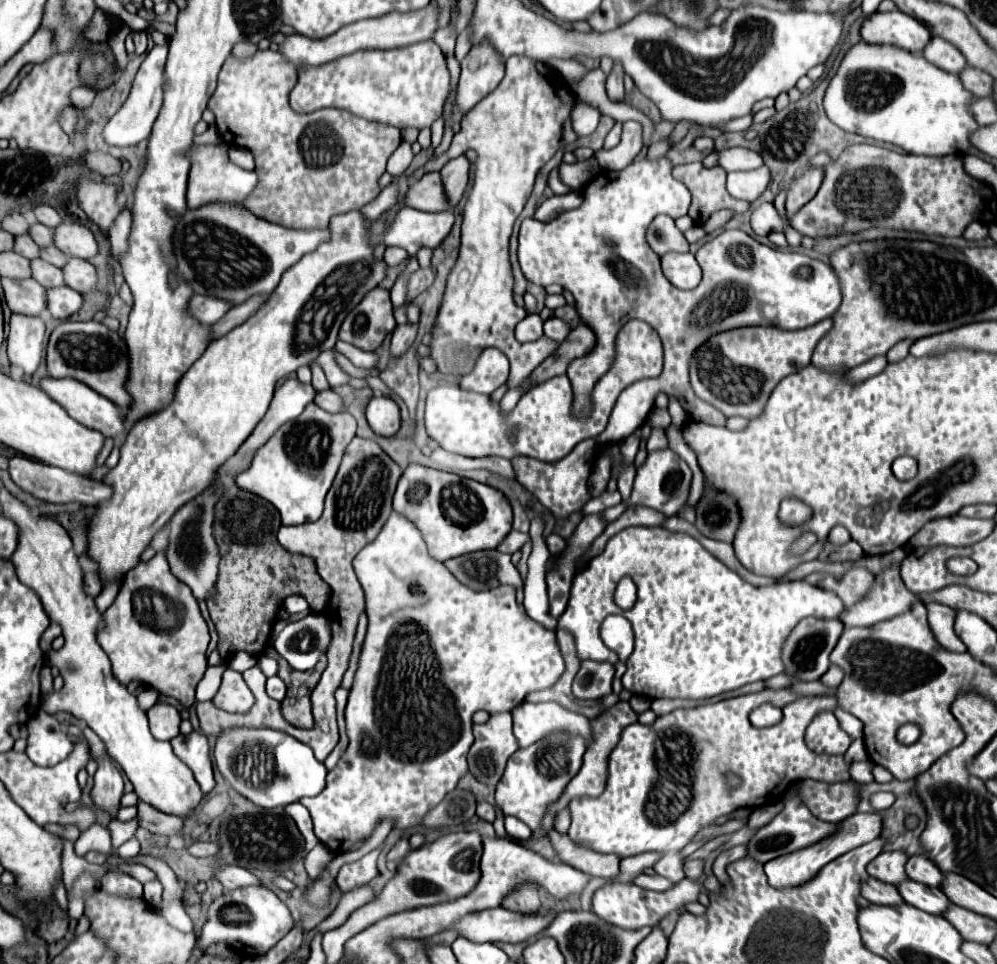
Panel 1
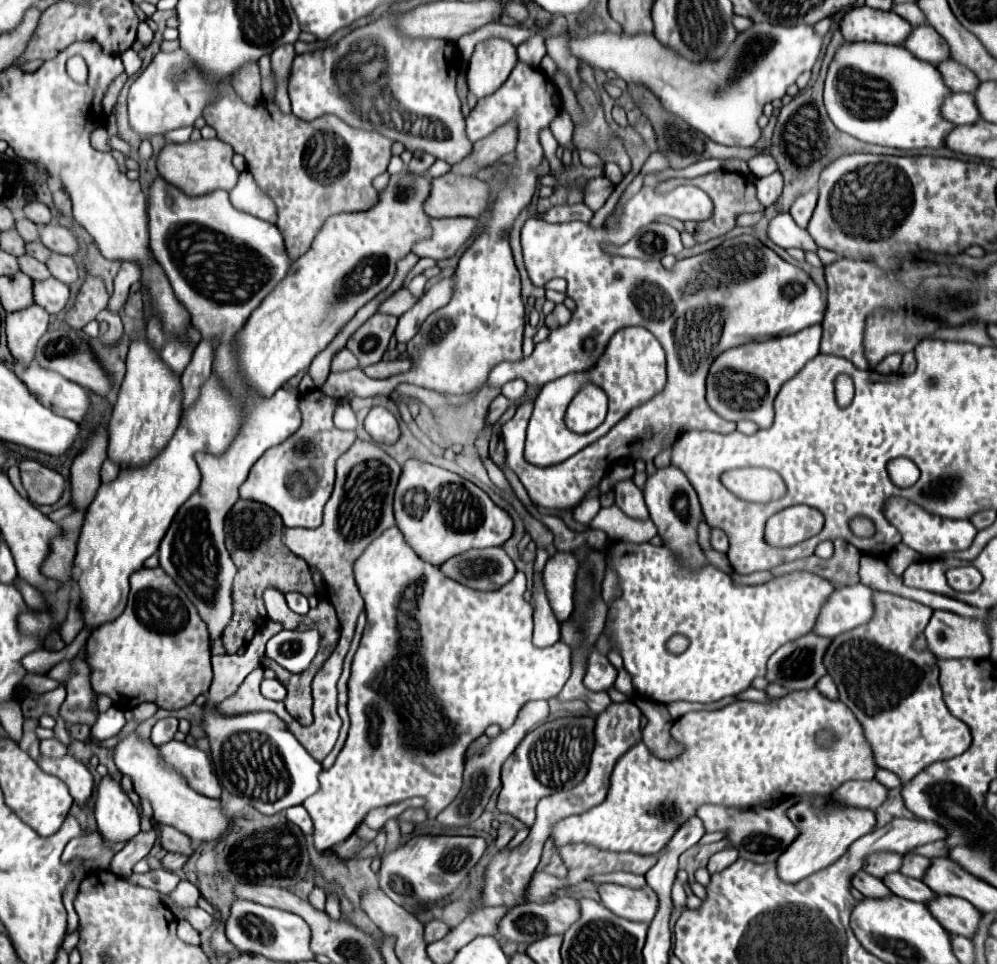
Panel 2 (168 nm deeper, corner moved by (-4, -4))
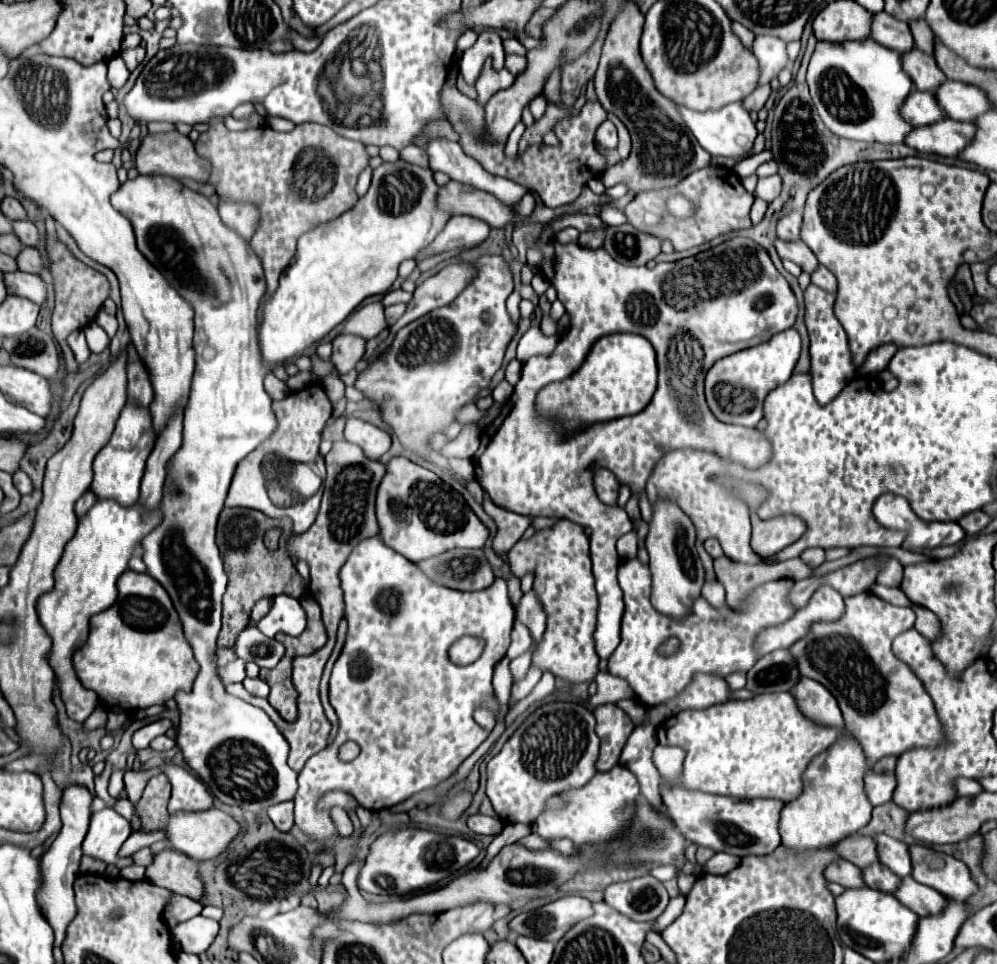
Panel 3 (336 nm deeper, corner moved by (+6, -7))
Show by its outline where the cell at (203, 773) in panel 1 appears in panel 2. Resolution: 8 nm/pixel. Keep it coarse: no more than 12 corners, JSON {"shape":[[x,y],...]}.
{"shape":[[176,740],[160,744],[160,760],[192,790],[220,798],[206,752]]}

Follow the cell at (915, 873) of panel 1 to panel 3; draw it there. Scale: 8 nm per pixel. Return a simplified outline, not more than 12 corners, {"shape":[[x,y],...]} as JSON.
{"shape":[[876,835],[878,859],[900,879],[912,873],[906,843]]}

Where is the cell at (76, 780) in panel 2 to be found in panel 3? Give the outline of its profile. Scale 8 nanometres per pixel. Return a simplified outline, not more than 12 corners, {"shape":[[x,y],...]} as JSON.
{"shape":[[62,791],[62,831],[40,863],[38,903],[62,945],[76,915],[72,883],[92,795]]}

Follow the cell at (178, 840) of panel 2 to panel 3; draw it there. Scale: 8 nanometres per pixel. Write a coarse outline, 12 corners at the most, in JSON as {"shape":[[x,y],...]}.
{"shape":[[156,853],[146,879],[192,899],[204,893],[196,861]]}

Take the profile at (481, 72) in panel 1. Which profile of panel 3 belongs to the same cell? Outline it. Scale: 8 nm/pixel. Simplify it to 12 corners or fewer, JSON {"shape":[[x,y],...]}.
{"shape":[[480,33],[462,53],[460,73],[474,87],[490,63],[504,69],[498,33]]}

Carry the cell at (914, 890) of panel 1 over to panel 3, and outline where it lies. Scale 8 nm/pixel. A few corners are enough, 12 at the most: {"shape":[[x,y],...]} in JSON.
{"shape":[[882,863],[862,871],[870,889],[894,893],[900,877]]}

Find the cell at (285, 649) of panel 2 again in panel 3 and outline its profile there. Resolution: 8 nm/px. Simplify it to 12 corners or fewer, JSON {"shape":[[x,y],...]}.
{"shape":[[248,627],[236,639],[236,655],[274,669],[284,645]]}

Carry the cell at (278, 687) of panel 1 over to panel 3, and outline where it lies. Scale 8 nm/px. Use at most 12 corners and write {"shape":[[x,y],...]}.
{"shape":[[244,679],[250,695],[268,697],[270,687],[262,679]]}

